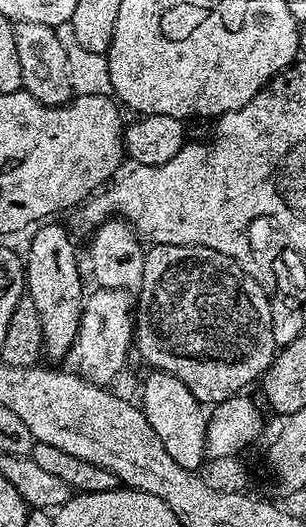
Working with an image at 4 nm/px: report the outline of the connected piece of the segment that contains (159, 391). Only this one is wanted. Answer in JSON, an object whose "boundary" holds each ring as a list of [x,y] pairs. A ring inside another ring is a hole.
{"boundary":[[[161,371],[147,372],[146,382],[142,385],[142,401],[140,408],[142,414],[152,423],[152,431],[160,435],[160,443],[164,443],[164,451],[180,463],[180,467],[191,471],[201,470],[202,460],[207,460],[206,451],[206,423],[207,414],[204,406],[176,379],[176,375]]]}

